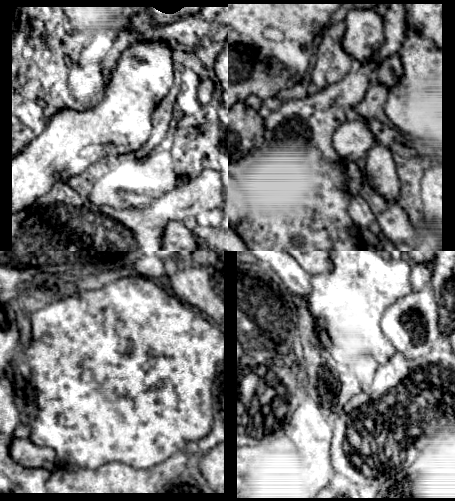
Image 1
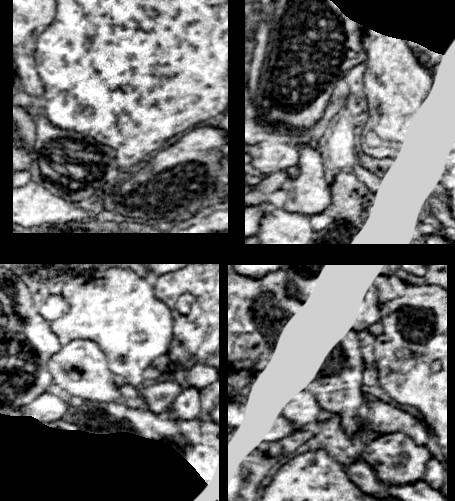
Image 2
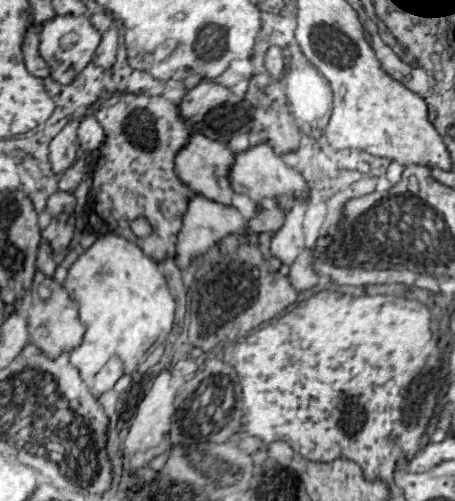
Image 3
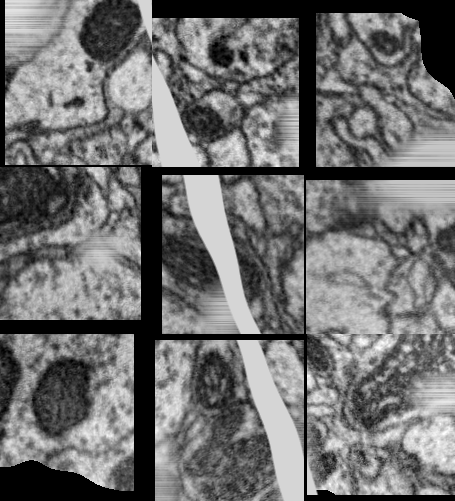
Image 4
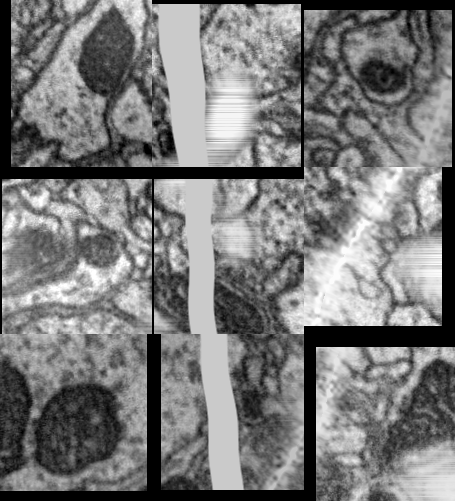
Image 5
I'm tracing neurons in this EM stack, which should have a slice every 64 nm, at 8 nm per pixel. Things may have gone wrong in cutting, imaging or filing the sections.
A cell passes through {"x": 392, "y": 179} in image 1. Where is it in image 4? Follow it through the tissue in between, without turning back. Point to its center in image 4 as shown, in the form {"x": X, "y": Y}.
{"x": 398, "y": 130}

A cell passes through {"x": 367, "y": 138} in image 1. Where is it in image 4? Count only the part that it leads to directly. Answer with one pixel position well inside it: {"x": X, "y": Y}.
{"x": 365, "y": 122}

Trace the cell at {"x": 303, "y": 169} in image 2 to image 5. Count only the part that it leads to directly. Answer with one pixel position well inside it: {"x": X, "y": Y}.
{"x": 173, "y": 194}

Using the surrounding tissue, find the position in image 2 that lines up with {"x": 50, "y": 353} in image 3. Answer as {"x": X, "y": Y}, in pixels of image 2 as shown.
{"x": 59, "y": 367}

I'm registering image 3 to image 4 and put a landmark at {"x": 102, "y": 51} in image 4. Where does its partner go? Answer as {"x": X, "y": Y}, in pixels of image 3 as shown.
{"x": 340, "y": 67}

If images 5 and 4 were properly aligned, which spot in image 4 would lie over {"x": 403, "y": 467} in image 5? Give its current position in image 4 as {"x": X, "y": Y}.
{"x": 381, "y": 422}

